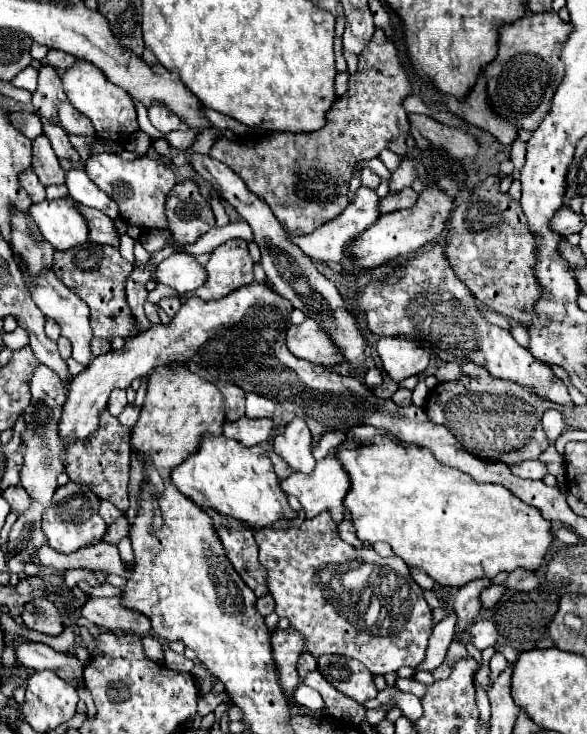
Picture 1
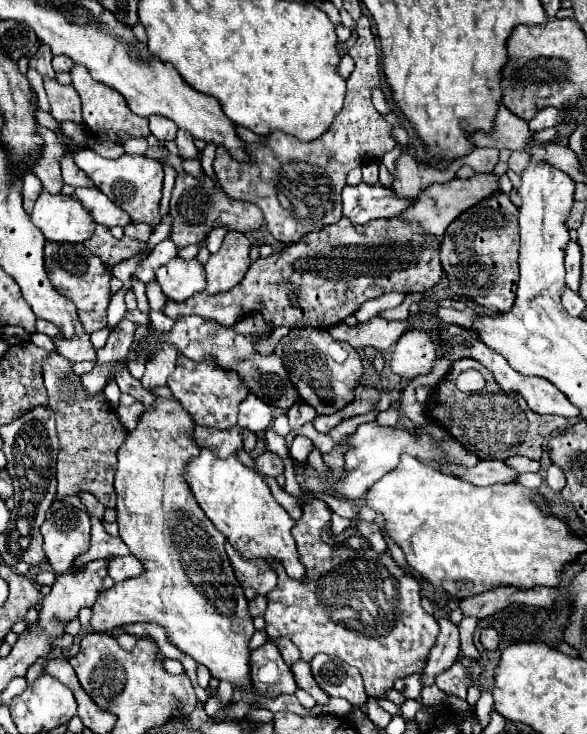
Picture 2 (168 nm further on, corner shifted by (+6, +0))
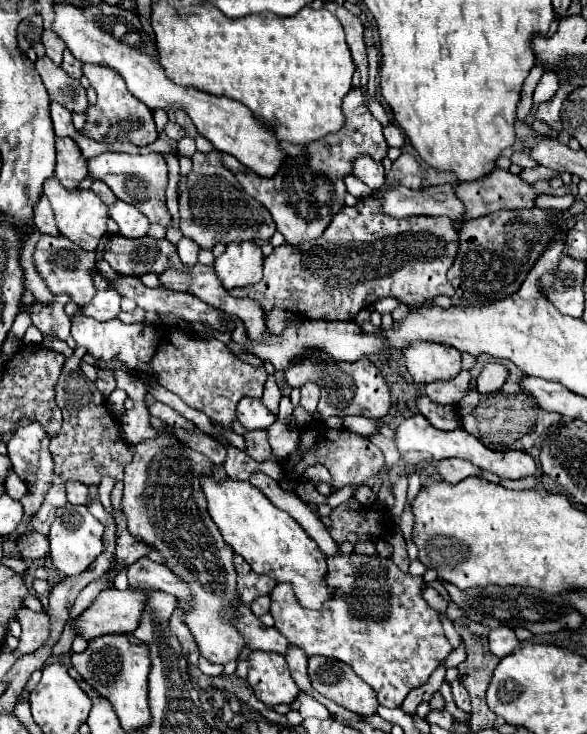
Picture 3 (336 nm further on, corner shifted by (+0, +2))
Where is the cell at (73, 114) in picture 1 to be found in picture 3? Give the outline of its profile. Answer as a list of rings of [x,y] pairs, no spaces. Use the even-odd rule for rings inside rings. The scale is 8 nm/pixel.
[[[48,56],[36,60],[36,70],[42,76],[42,82],[50,94],[50,100],[62,104],[70,112],[80,112],[80,114],[86,112],[88,100],[80,80],[70,78],[60,66],[54,66]]]

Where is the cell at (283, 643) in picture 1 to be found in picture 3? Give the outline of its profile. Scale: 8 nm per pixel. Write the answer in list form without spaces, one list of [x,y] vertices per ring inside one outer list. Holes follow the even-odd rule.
[[[250,652],[248,684],[252,686],[256,698],[266,706],[292,704],[300,694],[300,688],[292,680],[284,656],[274,652]]]

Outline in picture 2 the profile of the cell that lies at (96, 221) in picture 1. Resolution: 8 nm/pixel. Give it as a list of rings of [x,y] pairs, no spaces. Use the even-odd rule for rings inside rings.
[[[102,224],[96,226],[94,236],[88,242],[84,242],[84,246],[92,254],[96,254],[108,268],[116,266],[122,260],[128,260],[128,258],[134,258],[134,256],[142,256],[146,252],[146,248],[148,248],[144,242],[132,240],[128,236],[124,236],[122,240],[112,238],[110,230],[106,226],[102,226]]]

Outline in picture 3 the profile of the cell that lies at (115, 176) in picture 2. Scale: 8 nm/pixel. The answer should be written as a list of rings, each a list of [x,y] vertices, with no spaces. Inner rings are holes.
[[[104,152],[100,156],[94,156],[88,160],[88,172],[92,178],[102,180],[118,200],[124,200],[126,204],[136,206],[142,214],[148,216],[150,222],[158,222],[162,226],[168,226],[170,212],[166,208],[166,186],[168,186],[168,168],[162,154],[116,154],[116,152]]]

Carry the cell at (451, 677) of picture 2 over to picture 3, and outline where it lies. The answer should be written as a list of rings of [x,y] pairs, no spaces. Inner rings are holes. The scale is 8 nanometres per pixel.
[[[454,680],[450,686],[452,686],[452,694],[454,694],[456,706],[458,706],[460,710],[464,710],[464,712],[470,712],[470,696],[468,696],[466,688],[464,688],[458,680]]]

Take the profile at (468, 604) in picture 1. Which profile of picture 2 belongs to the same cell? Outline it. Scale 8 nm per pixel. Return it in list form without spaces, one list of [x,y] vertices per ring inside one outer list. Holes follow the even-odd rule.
[[[440,618],[440,636],[436,646],[430,652],[430,658],[426,662],[426,668],[422,672],[422,686],[434,684],[436,676],[448,670],[460,652],[460,636],[458,636],[458,626],[454,626],[448,618]]]

